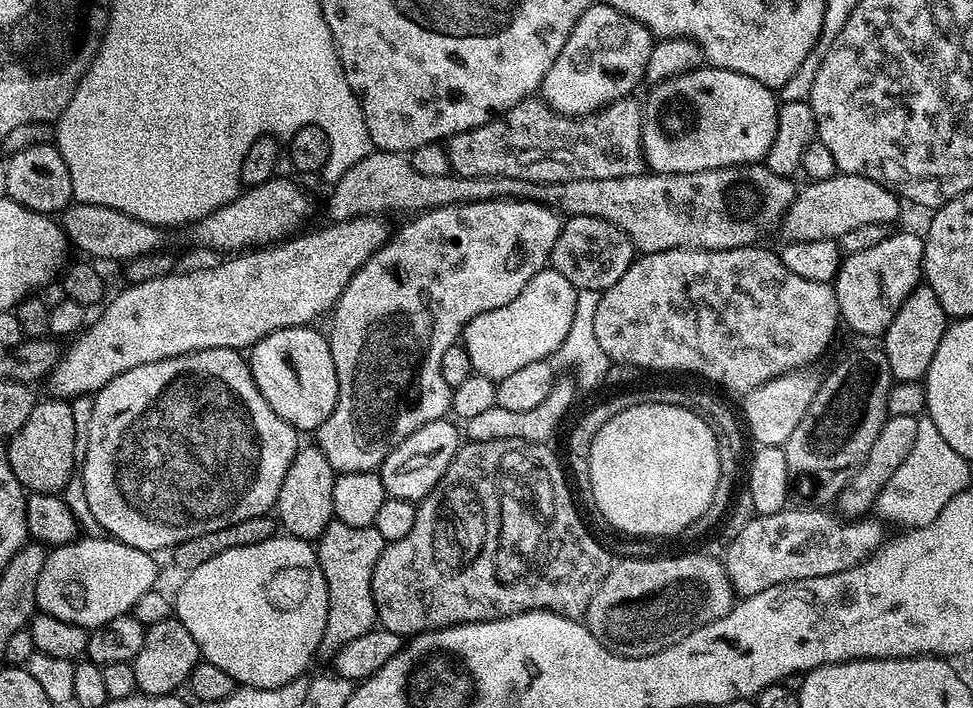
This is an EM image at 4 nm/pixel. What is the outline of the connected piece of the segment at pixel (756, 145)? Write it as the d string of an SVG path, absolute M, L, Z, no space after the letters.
M701 66L690 70L686 74L678 74L674 78L664 80L660 84L653 84L647 89L648 97L642 100L642 146L644 147L645 165L653 173L686 174L687 172L701 172L715 168L729 168L735 164L758 164L767 157L770 146L774 142L774 134L778 130L778 96L775 91L754 78L746 78L746 74L734 74L734 70L722 70L711 66Z

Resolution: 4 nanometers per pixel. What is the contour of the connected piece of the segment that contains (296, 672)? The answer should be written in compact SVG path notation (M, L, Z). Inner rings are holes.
M277 534L266 542L254 546L238 546L202 562L198 570L183 577L176 596L174 592L175 619L190 630L203 659L226 670L237 685L246 688L281 688L305 675L308 663L321 651L328 614L326 578L320 569L315 547L296 536Z

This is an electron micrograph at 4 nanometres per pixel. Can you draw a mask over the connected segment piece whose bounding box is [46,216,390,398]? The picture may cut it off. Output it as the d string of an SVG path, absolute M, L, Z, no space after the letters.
M359 216L353 220L338 220L335 222L325 223L325 228L320 228L317 232L305 231L303 234L293 235L291 238L267 245L263 248L255 250L245 250L239 254L229 255L221 264L216 264L213 268L196 268L193 272L180 273L179 270L173 271L167 276L159 276L158 278L150 278L141 284L128 284L124 289L113 298L109 299L103 305L104 313L97 318L96 321L89 323L71 341L69 348L63 349L60 360L56 363L52 370L51 376L47 377L46 385L53 397L56 398L75 398L77 396L87 396L99 392L102 386L106 386L106 382L110 382L114 378L118 378L118 374L122 374L126 370L134 370L134 366L142 366L146 362L158 362L165 360L171 356L180 356L184 352L197 352L198 350L210 350L211 348L235 348L237 350L251 349L253 344L257 344L262 338L266 338L266 334L277 332L283 328L302 328L311 325L312 320L316 320L320 315L331 313L336 307L336 299L342 294L342 290L346 290L346 286L350 282L352 275L359 269L371 256L378 251L390 235L390 227L388 228L387 219L379 216Z

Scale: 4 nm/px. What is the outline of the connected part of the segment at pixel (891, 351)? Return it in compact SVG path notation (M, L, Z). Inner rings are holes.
M927 282L917 284L915 290L906 298L906 302L898 306L894 322L890 322L882 337L882 347L886 362L890 362L893 381L923 381L930 370L930 362L934 362L938 342L942 342L949 323L950 317L942 310L938 298L934 298L934 290L930 290Z

